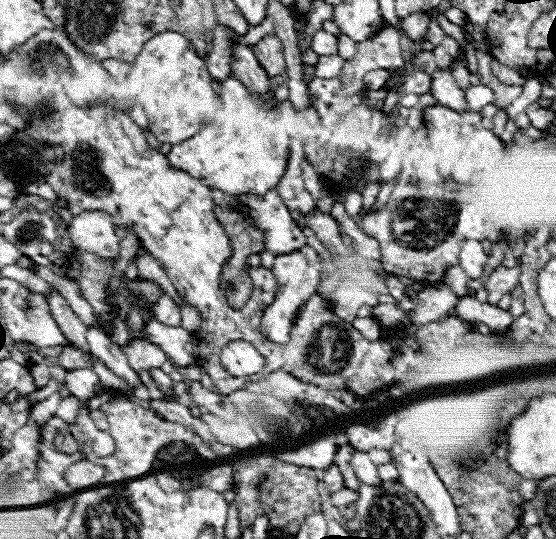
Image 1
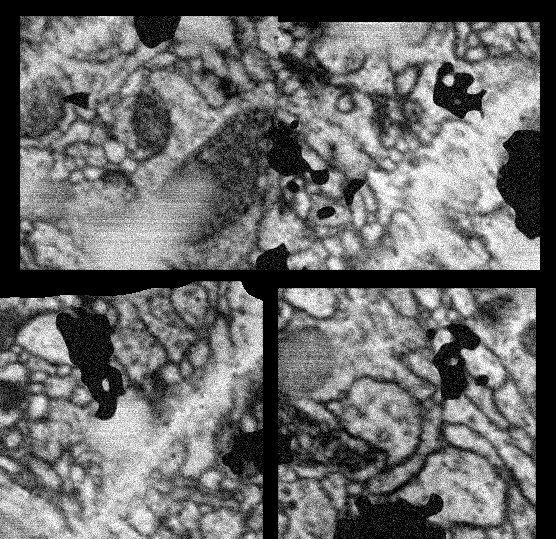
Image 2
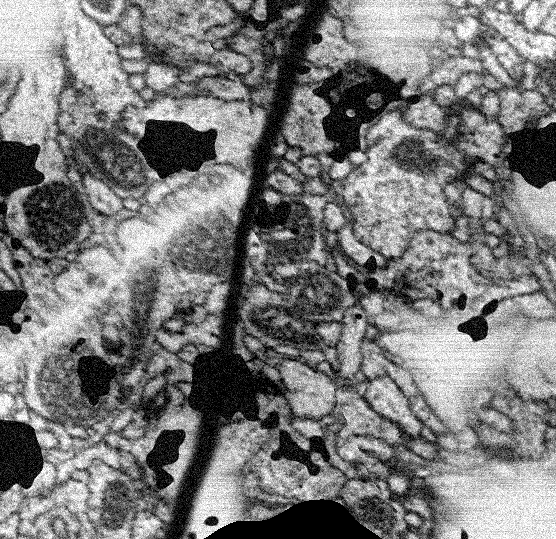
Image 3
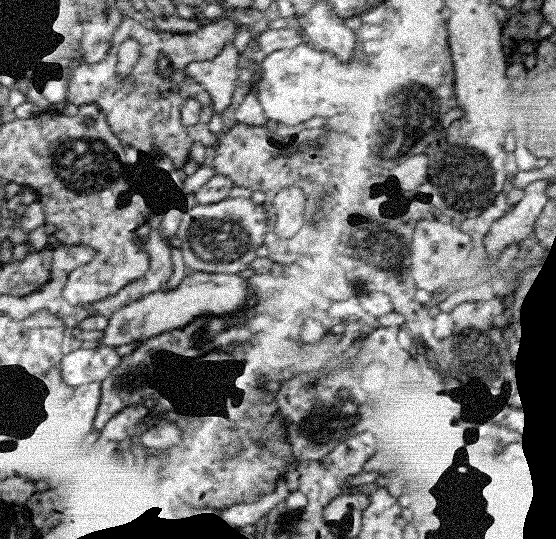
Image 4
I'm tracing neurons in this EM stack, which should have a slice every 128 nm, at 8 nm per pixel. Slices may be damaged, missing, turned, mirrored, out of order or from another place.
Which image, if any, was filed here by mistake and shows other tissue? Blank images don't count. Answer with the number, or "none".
none

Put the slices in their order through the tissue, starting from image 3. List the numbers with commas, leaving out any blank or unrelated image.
3, 4, 1, 2

